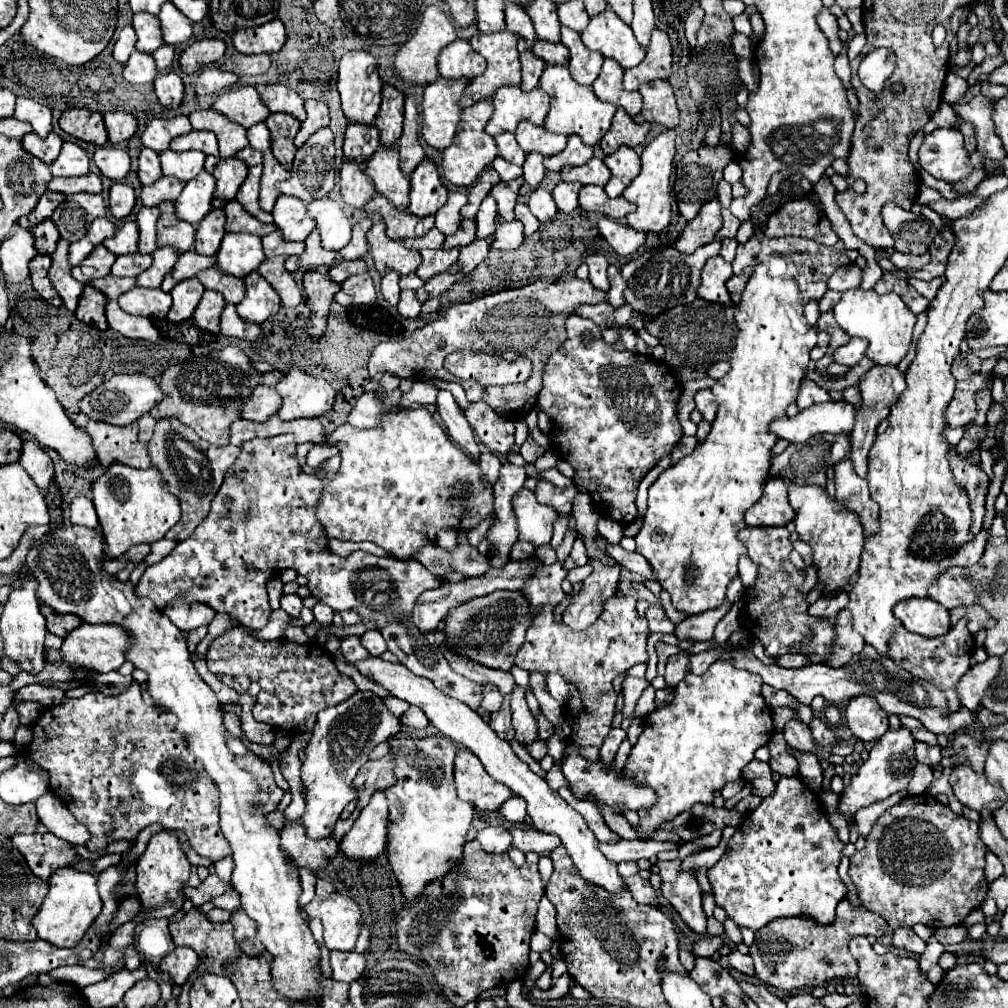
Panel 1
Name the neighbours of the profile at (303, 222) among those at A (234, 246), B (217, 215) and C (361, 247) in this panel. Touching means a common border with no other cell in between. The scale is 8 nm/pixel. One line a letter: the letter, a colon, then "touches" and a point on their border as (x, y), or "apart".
A: apart
B: apart
C: apart

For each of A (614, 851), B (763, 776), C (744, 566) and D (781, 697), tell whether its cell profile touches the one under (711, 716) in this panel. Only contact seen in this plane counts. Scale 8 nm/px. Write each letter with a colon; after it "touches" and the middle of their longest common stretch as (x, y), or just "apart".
A: touches (643, 840)
B: touches (744, 767)
C: apart
D: touches (763, 698)

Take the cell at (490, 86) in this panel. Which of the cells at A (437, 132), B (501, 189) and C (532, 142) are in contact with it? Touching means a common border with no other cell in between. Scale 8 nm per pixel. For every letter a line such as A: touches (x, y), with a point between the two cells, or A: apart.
A: touches (462, 94)
B: apart
C: apart

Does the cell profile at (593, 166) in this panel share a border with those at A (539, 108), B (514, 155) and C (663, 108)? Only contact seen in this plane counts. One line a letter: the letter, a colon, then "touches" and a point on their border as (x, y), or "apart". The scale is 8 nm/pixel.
A: apart
B: apart
C: apart

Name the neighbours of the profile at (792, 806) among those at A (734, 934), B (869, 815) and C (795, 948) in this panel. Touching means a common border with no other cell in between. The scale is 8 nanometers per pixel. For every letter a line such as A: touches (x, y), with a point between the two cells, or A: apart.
A: touches (734, 921)
B: apart
C: touches (804, 916)

